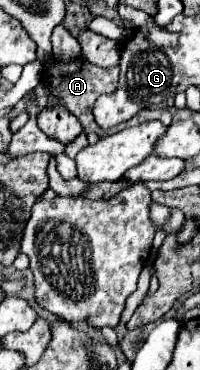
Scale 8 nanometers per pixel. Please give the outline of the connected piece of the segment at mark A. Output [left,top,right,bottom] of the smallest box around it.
[42,57,172,137]

